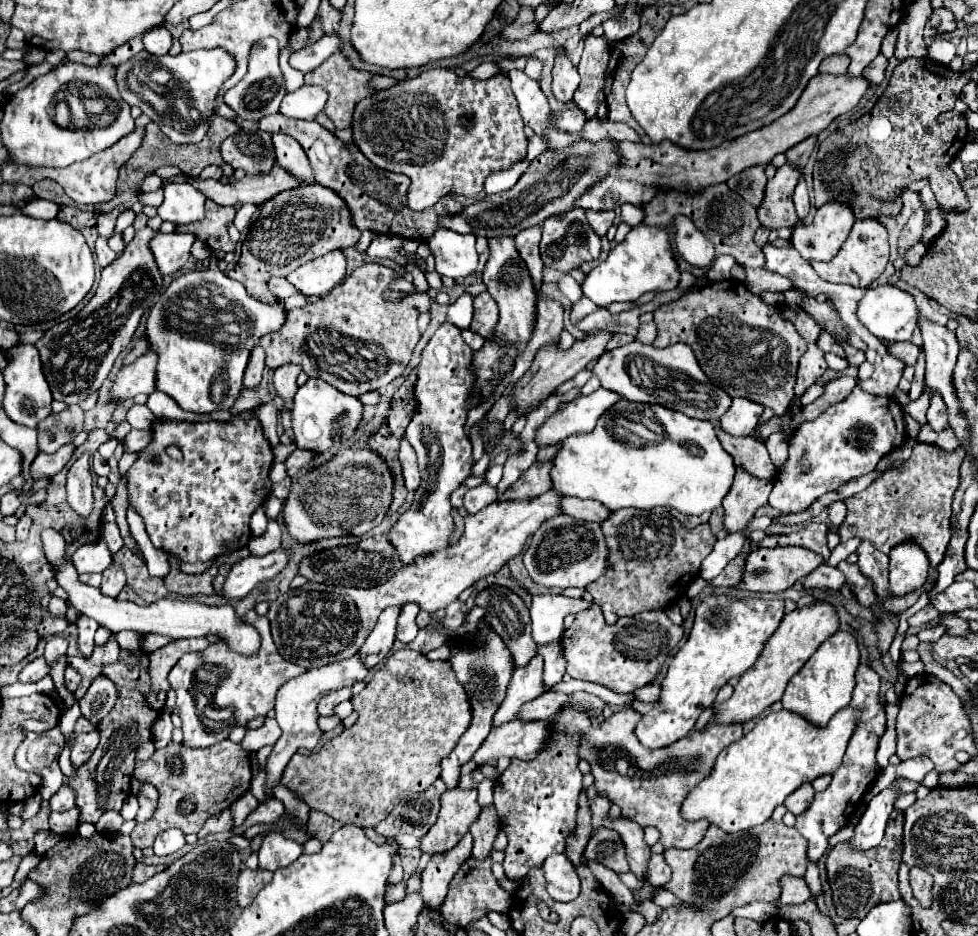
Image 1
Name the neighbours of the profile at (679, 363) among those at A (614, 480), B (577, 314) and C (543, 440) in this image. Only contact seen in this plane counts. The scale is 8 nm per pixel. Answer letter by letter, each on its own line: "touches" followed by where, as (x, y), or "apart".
A: touches (675, 410)
B: apart
C: touches (611, 390)

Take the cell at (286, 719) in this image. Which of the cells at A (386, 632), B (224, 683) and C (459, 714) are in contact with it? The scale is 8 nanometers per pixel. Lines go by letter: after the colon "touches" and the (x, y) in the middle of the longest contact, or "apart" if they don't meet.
A: touches (362, 662)
B: touches (283, 684)
C: touches (286, 765)

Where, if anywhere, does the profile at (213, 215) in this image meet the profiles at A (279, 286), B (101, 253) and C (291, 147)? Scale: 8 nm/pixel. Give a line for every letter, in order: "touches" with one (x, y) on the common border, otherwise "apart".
A: apart
B: apart
C: apart

